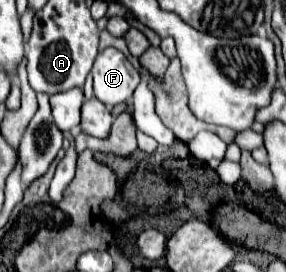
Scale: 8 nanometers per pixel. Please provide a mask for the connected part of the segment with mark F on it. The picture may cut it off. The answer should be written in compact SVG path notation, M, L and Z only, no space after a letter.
M105 48L93 64L95 96L109 108L127 102L139 86L137 70L117 48Z

